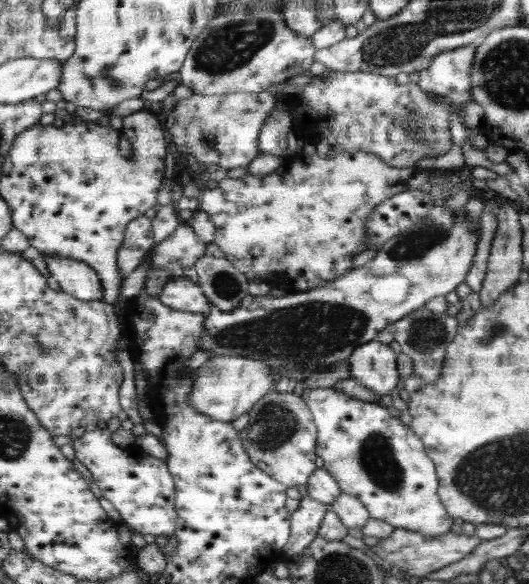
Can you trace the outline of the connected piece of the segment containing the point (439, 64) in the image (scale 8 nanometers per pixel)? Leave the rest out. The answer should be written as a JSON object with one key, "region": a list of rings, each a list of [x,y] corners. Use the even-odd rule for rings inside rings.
{"region":[[[479,41],[440,53],[428,69],[422,69],[417,84],[432,94],[446,96],[453,103],[453,110],[460,113],[460,105],[474,101],[472,96],[472,69]]]}

